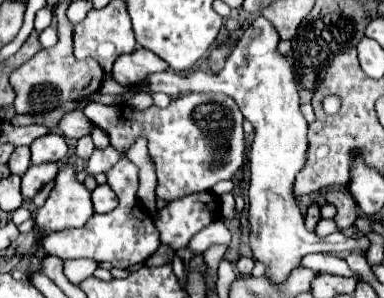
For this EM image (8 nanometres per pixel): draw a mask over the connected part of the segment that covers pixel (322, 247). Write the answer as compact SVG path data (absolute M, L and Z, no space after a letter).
M259 16L249 24L243 36L237 40L233 52L229 54L221 74L209 72L191 72L189 76L179 76L171 70L149 74L133 86L121 86L115 78L105 78L101 84L103 94L127 94L127 92L145 92L157 94L162 92L177 98L187 92L223 92L231 96L245 120L255 126L255 140L249 152L251 168L251 186L249 186L249 224L251 224L251 248L253 256L267 266L267 274L275 282L283 282L293 268L299 266L301 256L311 252L325 254L343 254L353 250L367 250L367 238L347 238L341 232L325 238L309 232L303 226L303 216L293 198L293 180L295 174L305 164L307 152L307 122L299 110L299 94L293 68L287 58L277 52L279 34L273 30L273 24L267 18Z

